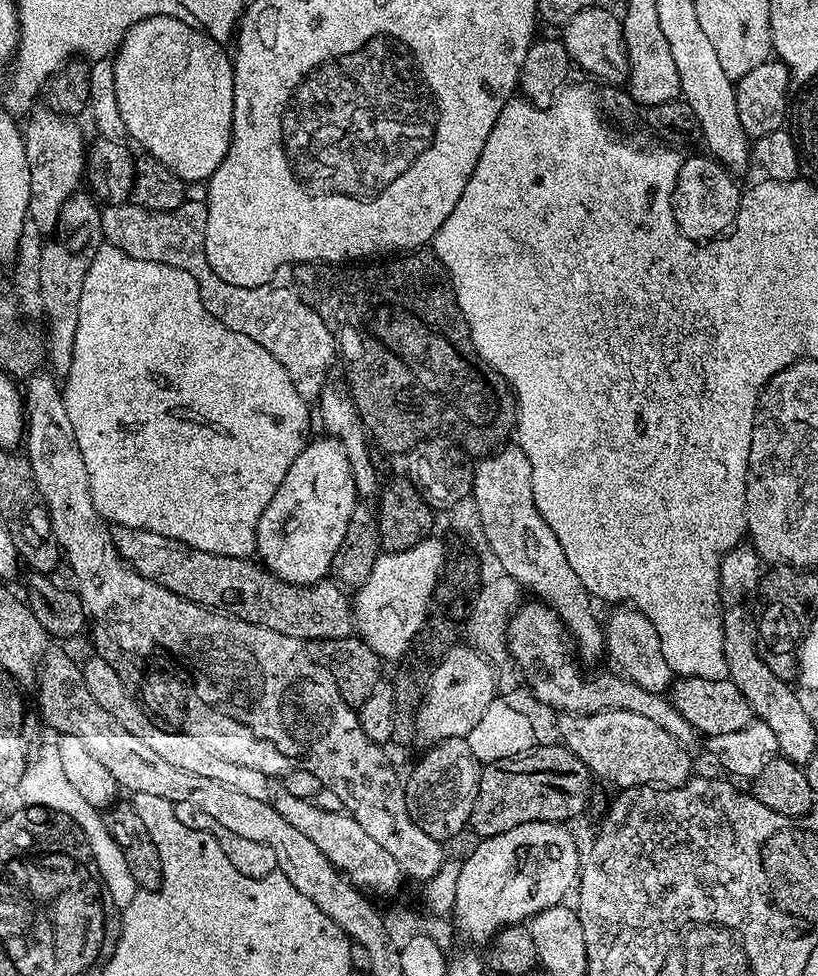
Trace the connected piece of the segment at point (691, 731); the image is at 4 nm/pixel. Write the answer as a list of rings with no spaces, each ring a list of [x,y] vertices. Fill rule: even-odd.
[[[583,671],[560,672],[560,680],[556,680],[556,696],[560,696],[560,704],[572,704],[572,714],[609,712],[612,708],[642,714],[642,718],[650,718],[650,722],[662,726],[666,734],[670,734],[685,746],[691,745],[692,739],[697,739],[696,729],[690,726],[690,722],[686,722],[686,718],[682,718],[682,714],[673,706],[671,699],[665,698],[659,692],[642,690],[642,686],[625,680],[615,671],[612,672],[600,672],[596,677],[587,676]]]

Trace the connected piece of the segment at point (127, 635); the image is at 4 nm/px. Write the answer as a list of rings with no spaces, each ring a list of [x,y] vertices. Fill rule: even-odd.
[[[33,376],[27,379],[24,390],[25,409],[26,409],[26,457],[32,464],[33,474],[36,476],[36,491],[43,501],[43,507],[47,509],[48,518],[55,521],[57,545],[62,549],[63,559],[66,564],[72,567],[72,576],[76,579],[74,585],[75,591],[78,593],[80,601],[84,604],[84,611],[89,617],[96,619],[95,623],[101,628],[107,628],[109,634],[112,635],[113,641],[121,653],[133,652],[136,656],[149,656],[152,660],[161,660],[166,667],[172,668],[171,675],[184,683],[183,707],[188,707],[188,724],[186,730],[194,738],[198,738],[202,742],[206,742],[206,746],[210,746],[210,750],[214,754],[218,754],[218,758],[226,758],[226,762],[234,762],[238,766],[250,766],[254,770],[262,770],[262,774],[274,776],[277,778],[287,777],[287,772],[292,772],[296,767],[300,767],[302,771],[309,772],[312,776],[317,776],[323,787],[334,790],[334,794],[338,794],[338,798],[342,798],[344,803],[344,812],[349,816],[353,816],[362,826],[362,830],[366,830],[366,834],[370,834],[370,838],[374,838],[374,842],[378,842],[378,846],[382,846],[382,850],[387,850],[390,858],[394,858],[394,862],[398,862],[401,873],[405,877],[408,876],[417,882],[423,882],[434,878],[438,874],[438,870],[444,864],[446,853],[444,853],[445,845],[441,841],[430,838],[425,834],[419,826],[414,822],[414,818],[410,818],[410,810],[406,806],[406,794],[401,777],[396,777],[396,772],[392,769],[392,764],[388,761],[388,756],[384,753],[385,749],[381,745],[375,744],[370,738],[366,738],[366,730],[362,730],[360,718],[357,709],[353,705],[347,704],[342,698],[342,694],[338,690],[338,686],[334,682],[332,675],[322,666],[318,666],[311,658],[308,657],[308,650],[303,640],[295,640],[286,634],[278,634],[278,630],[270,630],[266,626],[258,626],[257,624],[247,624],[241,620],[235,620],[232,616],[223,616],[221,612],[212,612],[209,608],[198,606],[194,602],[190,602],[186,598],[178,598],[178,594],[174,594],[170,590],[166,590],[162,586],[158,586],[154,582],[150,582],[146,578],[142,578],[142,574],[138,574],[135,568],[128,561],[120,557],[120,552],[114,546],[112,535],[106,527],[104,517],[98,514],[98,510],[94,506],[94,498],[90,494],[90,478],[86,470],[86,462],[82,458],[82,454],[78,450],[78,442],[74,438],[74,426],[70,426],[70,414],[66,414],[66,406],[64,405],[64,393],[61,385],[55,379],[42,378],[43,376]]]

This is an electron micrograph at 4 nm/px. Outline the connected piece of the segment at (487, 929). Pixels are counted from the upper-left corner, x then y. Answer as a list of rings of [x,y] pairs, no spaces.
[[[526,822],[522,826],[514,826],[514,830],[506,830],[502,834],[485,836],[479,841],[480,845],[469,854],[460,864],[460,873],[458,874],[458,894],[454,894],[454,906],[452,907],[452,916],[454,917],[454,928],[457,933],[460,932],[472,944],[487,945],[493,936],[497,936],[503,928],[510,928],[519,925],[521,922],[531,921],[532,917],[537,916],[542,910],[550,906],[561,903],[565,899],[564,895],[568,891],[573,891],[577,883],[580,869],[582,867],[582,848],[576,845],[576,840],[567,832],[563,823],[551,824],[550,822]]]

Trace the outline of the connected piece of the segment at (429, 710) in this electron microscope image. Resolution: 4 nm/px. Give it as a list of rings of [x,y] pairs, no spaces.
[[[467,646],[451,648],[444,656],[442,663],[436,667],[430,678],[430,686],[426,690],[424,700],[420,704],[420,712],[416,716],[415,735],[428,740],[429,745],[442,740],[463,740],[478,726],[482,714],[486,714],[486,706],[497,699],[498,681],[496,673],[484,661],[476,649]]]

